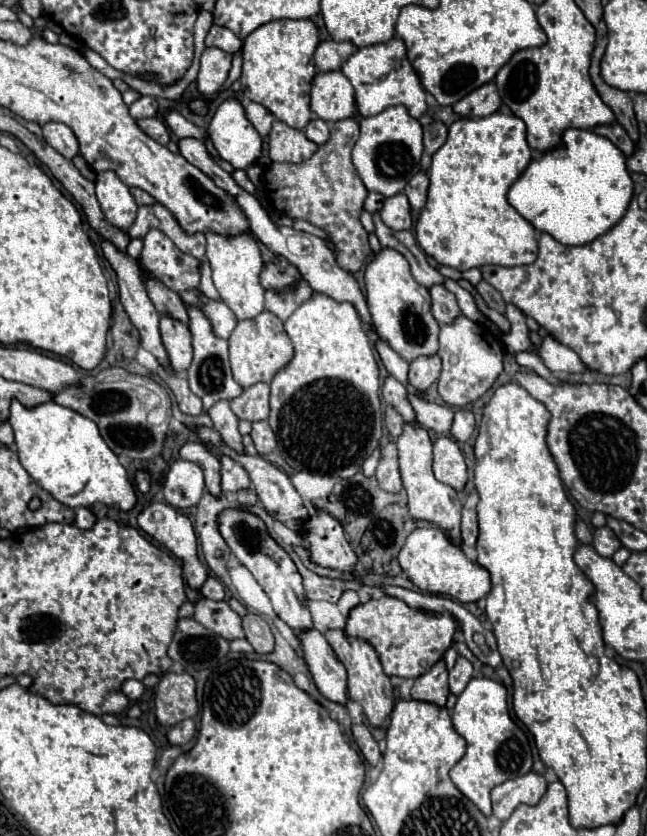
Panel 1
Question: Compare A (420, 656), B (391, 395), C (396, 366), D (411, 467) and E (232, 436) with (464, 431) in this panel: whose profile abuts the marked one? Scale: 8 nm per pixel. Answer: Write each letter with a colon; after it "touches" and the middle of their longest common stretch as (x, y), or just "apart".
A: apart
B: apart
C: apart
D: apart
E: apart

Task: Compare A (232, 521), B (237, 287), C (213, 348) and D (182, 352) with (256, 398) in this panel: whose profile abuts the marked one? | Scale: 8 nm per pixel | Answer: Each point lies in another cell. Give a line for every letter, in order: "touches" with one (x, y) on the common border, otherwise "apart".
A: apart
B: apart
C: touches (237, 395)
D: apart

